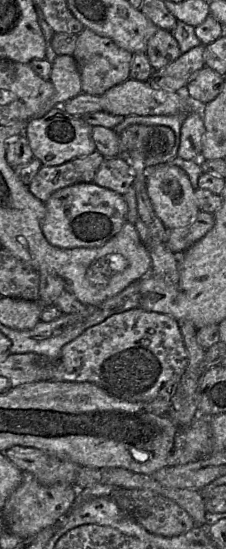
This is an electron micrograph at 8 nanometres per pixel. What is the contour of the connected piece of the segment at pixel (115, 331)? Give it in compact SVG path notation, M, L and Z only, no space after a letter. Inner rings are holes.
M136 307L110 316L66 344L58 359L54 378L48 381L90 382L117 399L149 403L163 400L166 393L172 396L187 364L187 352L177 320L166 314Z

